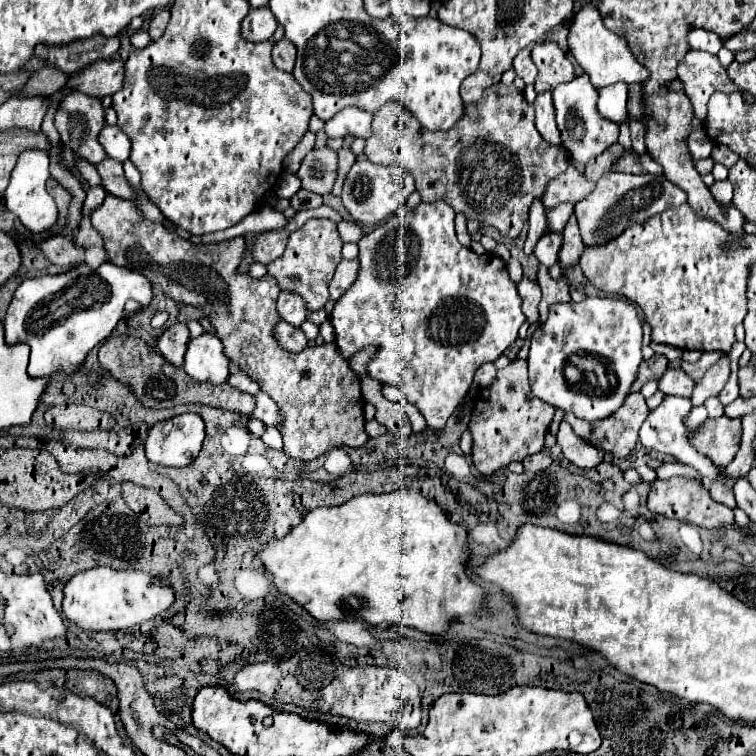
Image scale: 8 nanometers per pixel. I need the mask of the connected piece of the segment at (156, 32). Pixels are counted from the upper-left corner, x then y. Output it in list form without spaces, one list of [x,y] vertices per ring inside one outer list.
[[[168,8],[160,10],[160,12],[152,18],[152,22],[150,22],[150,26],[148,26],[148,34],[150,34],[152,40],[158,40],[158,38],[164,34],[168,20],[170,20],[170,10],[168,10]]]

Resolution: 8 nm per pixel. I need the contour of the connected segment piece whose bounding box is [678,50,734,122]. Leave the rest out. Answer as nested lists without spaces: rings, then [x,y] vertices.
[[[690,50],[684,60],[678,64],[678,78],[686,86],[686,96],[694,106],[694,114],[704,122],[706,120],[706,104],[714,92],[734,90],[726,68],[718,62],[714,54],[706,54],[700,50]]]

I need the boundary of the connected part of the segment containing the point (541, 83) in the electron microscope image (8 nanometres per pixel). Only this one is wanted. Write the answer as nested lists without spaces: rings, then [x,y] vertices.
[[[556,42],[536,44],[532,50],[532,60],[538,68],[536,92],[554,90],[562,82],[570,82],[574,78],[574,68],[566,58],[566,52]]]

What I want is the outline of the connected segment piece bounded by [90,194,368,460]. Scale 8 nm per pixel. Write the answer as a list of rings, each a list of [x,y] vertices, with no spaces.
[[[106,196],[102,206],[98,210],[92,210],[90,224],[98,234],[102,236],[104,250],[110,262],[124,266],[128,270],[138,270],[138,274],[146,276],[152,284],[152,288],[160,286],[160,290],[172,298],[178,304],[188,304],[200,308],[212,322],[216,336],[224,344],[226,358],[230,358],[232,364],[238,366],[240,372],[244,372],[250,380],[258,382],[260,390],[266,392],[280,408],[282,422],[276,426],[284,440],[284,452],[290,458],[296,460],[316,460],[326,450],[350,446],[360,448],[366,444],[368,434],[364,430],[364,398],[360,392],[360,376],[340,358],[334,344],[322,344],[322,346],[308,346],[300,354],[292,354],[282,350],[274,336],[274,326],[280,322],[276,314],[276,300],[280,294],[280,288],[274,278],[264,276],[260,280],[254,280],[250,276],[238,276],[236,266],[240,264],[240,256],[246,248],[244,238],[234,238],[220,244],[192,244],[172,230],[164,228],[162,224],[146,222],[138,216],[136,206],[130,200],[120,200],[114,196]]]

